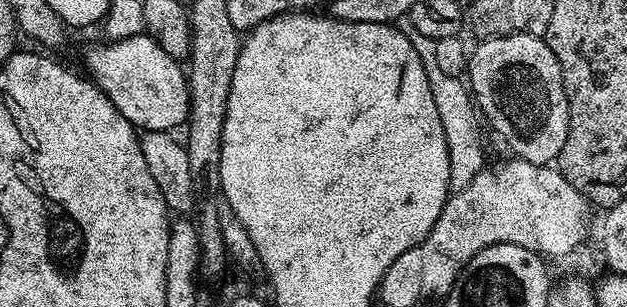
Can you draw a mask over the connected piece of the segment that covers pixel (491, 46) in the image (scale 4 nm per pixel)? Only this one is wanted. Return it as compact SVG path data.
M515 31L507 33L505 37L486 37L479 42L477 49L471 50L468 58L468 68L466 70L466 84L471 92L473 101L476 102L476 108L483 120L492 124L492 129L513 149L515 156L522 161L529 161L535 165L551 166L559 158L562 151L562 143L566 143L566 131L568 130L568 100L564 90L564 80L558 59L554 51L550 51L547 41L543 37L535 37L529 33L517 33Z

